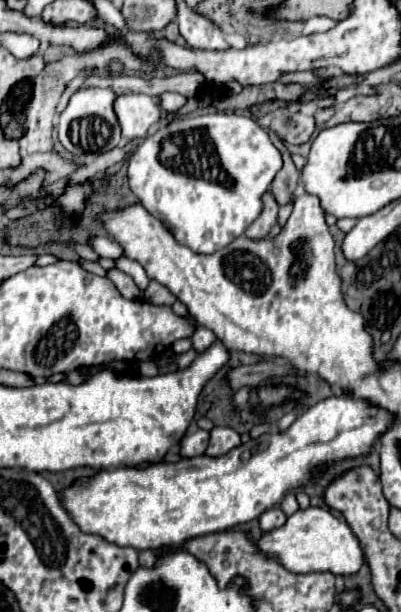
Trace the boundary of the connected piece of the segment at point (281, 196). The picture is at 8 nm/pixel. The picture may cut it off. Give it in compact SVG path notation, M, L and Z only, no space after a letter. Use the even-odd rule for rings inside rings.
M276 140L276 146L280 148L282 156L284 156L284 164L282 164L280 172L276 174L276 178L272 180L270 190L272 190L272 194L274 194L274 198L276 198L278 204L286 204L286 202L292 200L292 192L296 188L300 172L296 170L296 166L292 162L292 156L290 156L290 152L286 152L284 144L280 140Z

